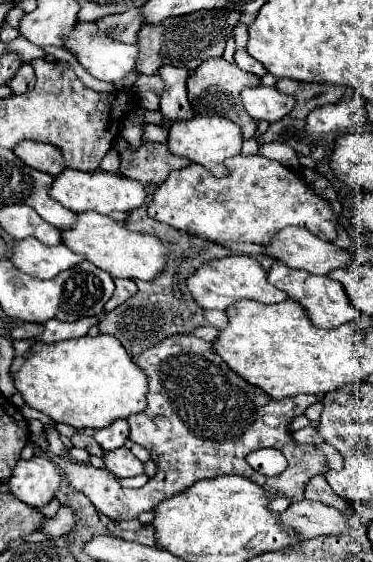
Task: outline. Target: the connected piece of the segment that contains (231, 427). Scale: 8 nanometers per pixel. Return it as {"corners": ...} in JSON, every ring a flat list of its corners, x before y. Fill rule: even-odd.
{"corners":[[191,334,185,336,173,336,171,340,165,340,163,344,157,344,155,348,149,348,147,352,139,354,135,358,135,362,139,364,139,368,147,374,149,380,149,394,147,394,147,406,143,412,127,418,129,422,129,440,133,440,135,444,143,446,145,450,149,450,151,460,157,464,157,474,153,478,149,478,149,482,141,488,123,488,119,484,117,477,107,469,100,469,91,466,91,464,77,464,71,462,69,458,63,456,55,456,49,452,49,444,45,434,31,434,31,442,41,448,63,472,63,476,67,478,67,482,75,488,81,490,93,504,95,508,105,514,111,520,131,520,137,518,139,512,145,510,153,510,161,500,187,490,191,484,195,484,201,478,213,478,219,474,237,474,243,476,247,480,253,480,255,484,259,484,269,500,275,500,277,494,287,496,291,502,299,502,303,500,303,492,305,492,305,484,311,480,311,476,317,474,325,474,329,470,325,456,313,456,315,448,309,444,297,444,293,440,293,434,289,430,289,424,293,422,293,418,301,416,307,406,315,404,321,400,321,396,293,396,293,398,283,398,283,400,275,400,271,396,267,396,261,388,255,388,251,384,247,384,241,376,237,376,235,372,231,372,227,368,227,364,223,364,223,360,213,352,213,344,201,338,195,338],[259,448,277,448,285,454,289,466,285,472,277,474,277,476,263,476,259,472,253,472,253,468,245,462,245,456,253,450]]}

